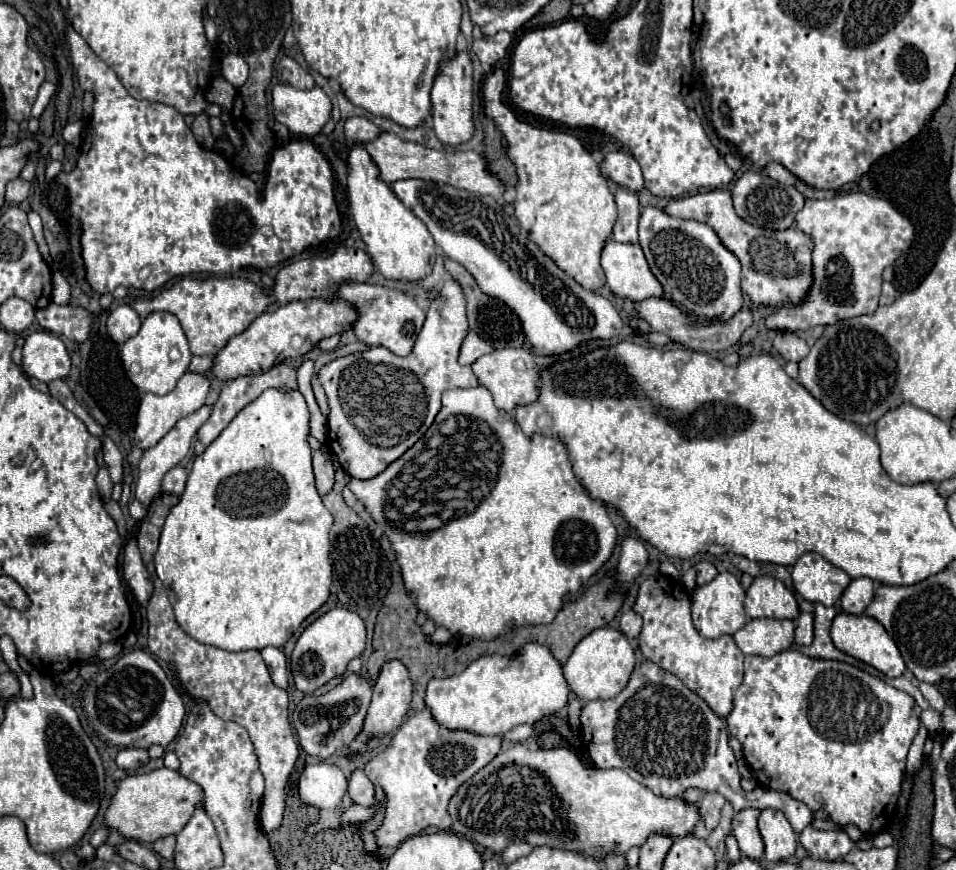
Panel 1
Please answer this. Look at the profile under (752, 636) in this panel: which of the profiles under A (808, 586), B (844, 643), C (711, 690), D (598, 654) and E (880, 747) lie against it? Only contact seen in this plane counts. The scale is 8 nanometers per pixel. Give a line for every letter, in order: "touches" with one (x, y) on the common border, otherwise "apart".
A: apart
B: apart
C: touches (737, 645)
D: apart
E: touches (769, 656)

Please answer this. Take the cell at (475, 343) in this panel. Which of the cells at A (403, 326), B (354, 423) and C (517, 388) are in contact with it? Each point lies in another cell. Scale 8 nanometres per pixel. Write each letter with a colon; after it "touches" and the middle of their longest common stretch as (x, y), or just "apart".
A: apart
B: touches (459, 352)
C: touches (480, 356)

